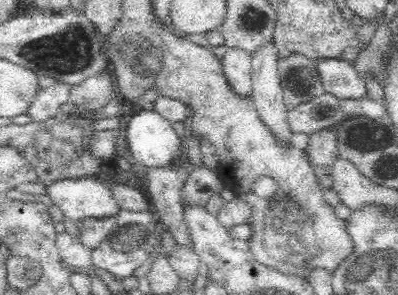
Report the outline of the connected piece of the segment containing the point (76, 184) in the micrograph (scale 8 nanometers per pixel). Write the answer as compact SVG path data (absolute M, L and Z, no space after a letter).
M95 178L62 179L48 185L46 194L73 225L88 218L118 219L120 215L121 207L112 190Z

